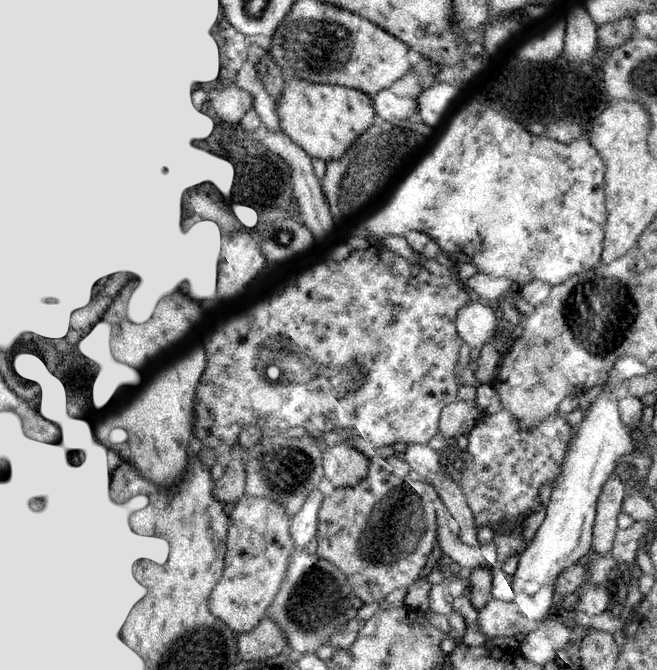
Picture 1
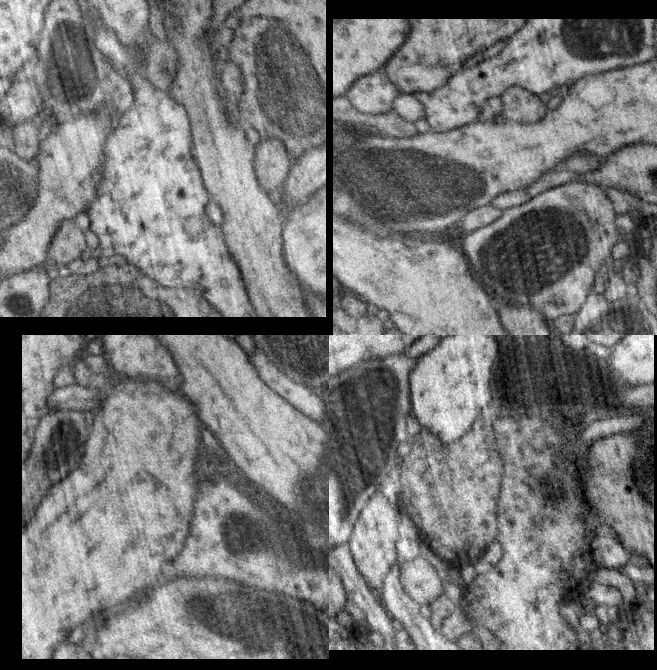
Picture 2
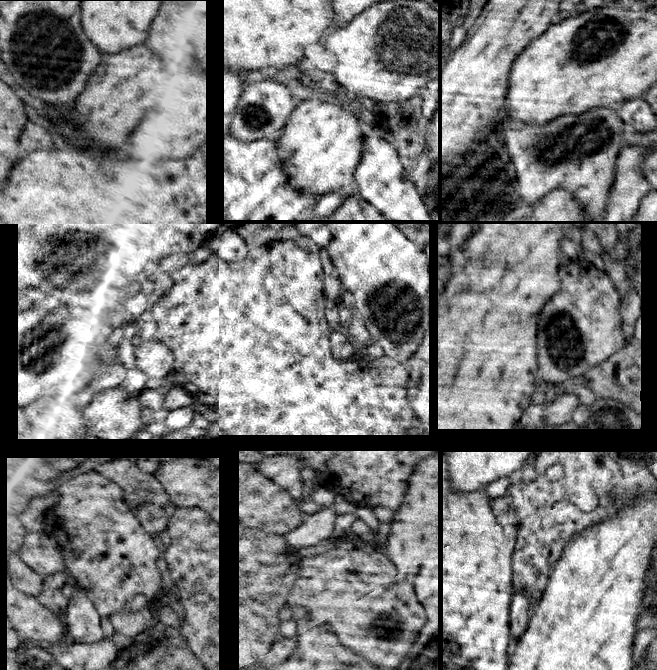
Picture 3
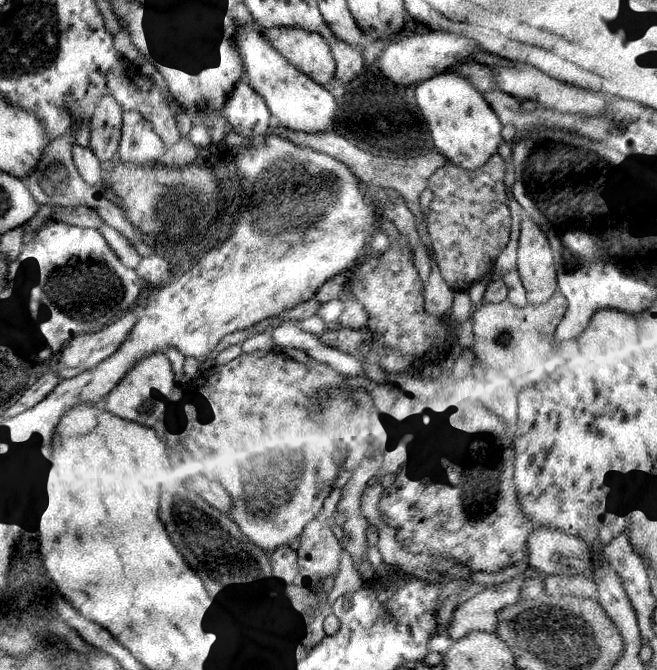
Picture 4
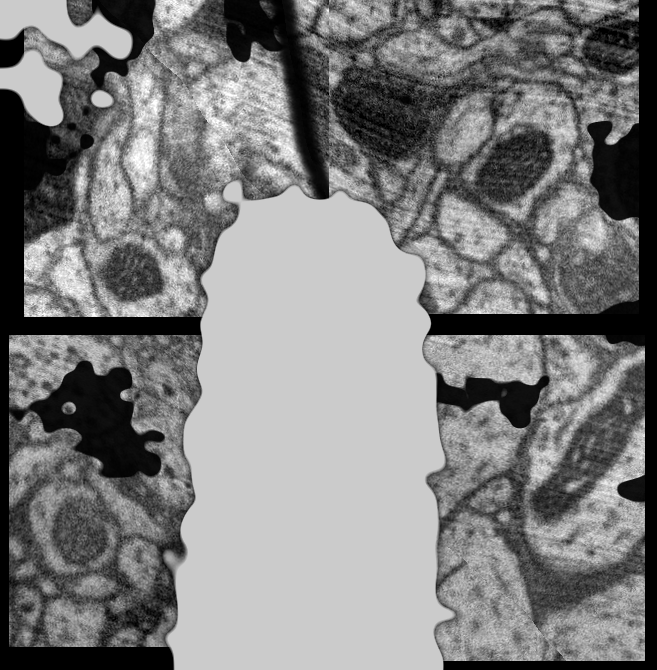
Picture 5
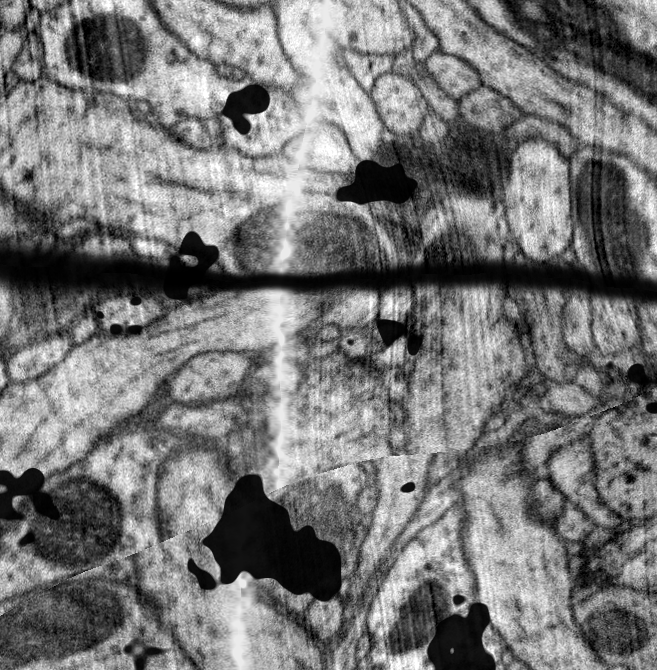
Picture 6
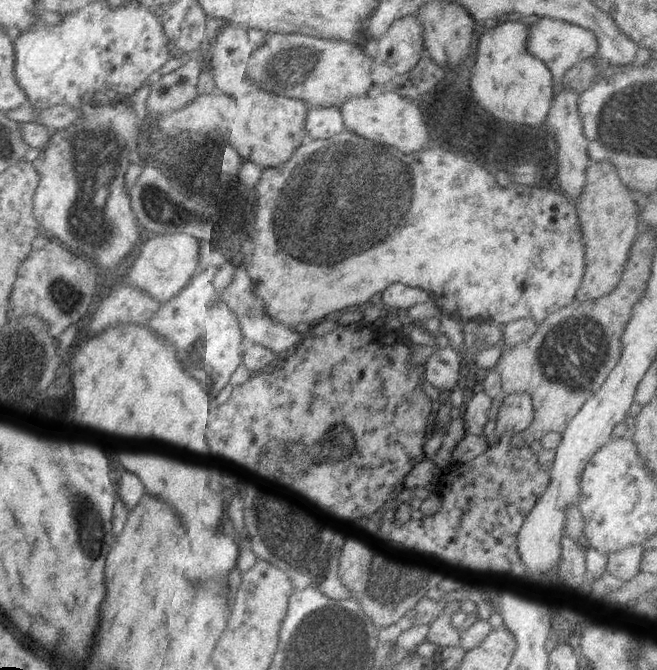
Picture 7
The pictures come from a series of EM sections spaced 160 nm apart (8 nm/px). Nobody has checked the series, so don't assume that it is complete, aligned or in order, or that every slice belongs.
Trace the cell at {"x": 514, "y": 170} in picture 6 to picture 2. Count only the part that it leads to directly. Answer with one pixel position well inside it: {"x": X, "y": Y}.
{"x": 449, "y": 387}

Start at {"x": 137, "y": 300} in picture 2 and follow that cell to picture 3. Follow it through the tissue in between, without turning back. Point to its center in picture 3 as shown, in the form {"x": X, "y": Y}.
{"x": 34, "y": 624}

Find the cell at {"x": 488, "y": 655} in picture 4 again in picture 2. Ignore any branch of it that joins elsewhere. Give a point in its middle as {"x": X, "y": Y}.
{"x": 68, "y": 244}

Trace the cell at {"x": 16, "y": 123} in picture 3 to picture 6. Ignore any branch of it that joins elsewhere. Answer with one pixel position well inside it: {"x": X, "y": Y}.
{"x": 611, "y": 316}

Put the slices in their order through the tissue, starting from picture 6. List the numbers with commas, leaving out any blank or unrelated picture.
6, 2, 4, 5, 7, 1, 3

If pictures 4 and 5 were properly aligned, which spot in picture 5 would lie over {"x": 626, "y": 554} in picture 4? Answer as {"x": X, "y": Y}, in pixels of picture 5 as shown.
{"x": 25, "y": 437}

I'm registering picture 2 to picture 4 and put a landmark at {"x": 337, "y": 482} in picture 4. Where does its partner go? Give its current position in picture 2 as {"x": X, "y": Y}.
{"x": 218, "y": 45}

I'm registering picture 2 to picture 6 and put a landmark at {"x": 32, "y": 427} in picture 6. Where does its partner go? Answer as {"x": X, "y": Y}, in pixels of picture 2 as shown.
{"x": 306, "y": 458}

